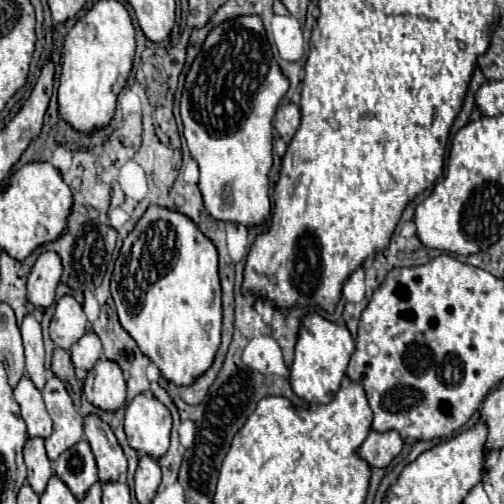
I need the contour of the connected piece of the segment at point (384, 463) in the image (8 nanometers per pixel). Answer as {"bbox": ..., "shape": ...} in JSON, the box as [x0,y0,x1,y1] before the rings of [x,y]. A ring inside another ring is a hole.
{"bbox":[358,431,404,469],"shape":[[[372,431],[366,441],[358,449],[358,457],[362,457],[370,467],[386,469],[390,461],[400,453],[404,441],[396,431],[388,433],[376,433]]]}

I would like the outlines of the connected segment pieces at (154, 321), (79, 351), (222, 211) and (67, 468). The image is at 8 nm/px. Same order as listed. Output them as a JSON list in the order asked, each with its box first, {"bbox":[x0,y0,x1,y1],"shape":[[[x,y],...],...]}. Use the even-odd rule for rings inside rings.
[{"bbox":[110,205,222,385],"shape":[[[150,205],[122,243],[110,289],[122,327],[168,381],[190,385],[212,365],[222,327],[218,251],[190,217]]]},{"bbox":[70,329,102,369],"shape":[[[90,329],[86,331],[86,335],[82,335],[70,349],[70,357],[74,367],[80,369],[92,369],[94,363],[102,357],[102,343],[98,341],[98,335]]]},{"bbox":[180,15,288,227],"shape":[[[258,15],[222,21],[204,39],[184,81],[180,117],[188,149],[200,167],[198,187],[204,207],[214,219],[248,227],[268,217],[272,117],[288,87]]]},{"bbox":[54,441,98,499],"shape":[[[78,441],[54,463],[54,473],[70,487],[76,499],[82,499],[92,483],[98,481],[98,469],[94,469],[94,453],[86,441]]]}]

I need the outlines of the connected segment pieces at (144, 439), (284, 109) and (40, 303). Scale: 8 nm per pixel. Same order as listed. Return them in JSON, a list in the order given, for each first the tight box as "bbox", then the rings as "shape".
[{"bbox":[124,393,172,457],"shape":[[[140,393],[126,405],[124,431],[130,447],[138,453],[162,457],[170,445],[170,429],[172,415],[154,395]]]},{"bbox":[274,103,300,143],"shape":[[[288,103],[288,105],[282,105],[276,113],[276,119],[274,119],[274,129],[278,131],[280,139],[284,143],[290,143],[296,129],[300,125],[300,109],[294,105],[294,103]]]},{"bbox":[28,251,62,309],"shape":[[[44,251],[38,255],[34,267],[28,275],[28,303],[36,309],[46,309],[52,305],[56,287],[62,277],[62,259],[54,251]]]}]

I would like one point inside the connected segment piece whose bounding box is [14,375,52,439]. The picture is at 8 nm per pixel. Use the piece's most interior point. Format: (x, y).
(30, 400)

